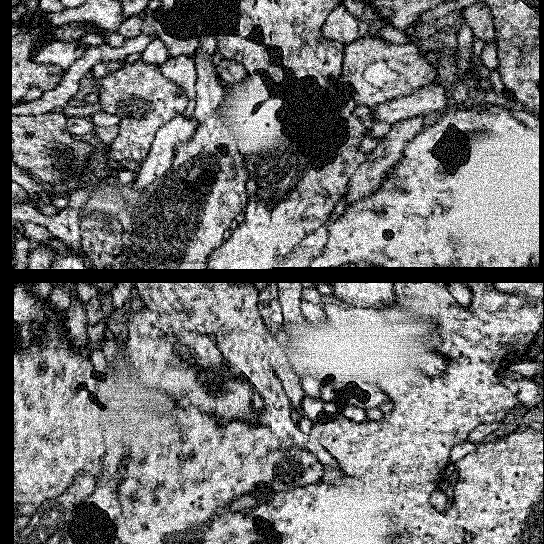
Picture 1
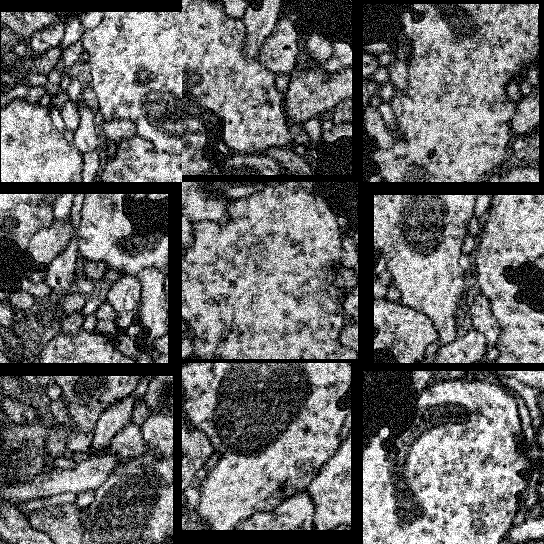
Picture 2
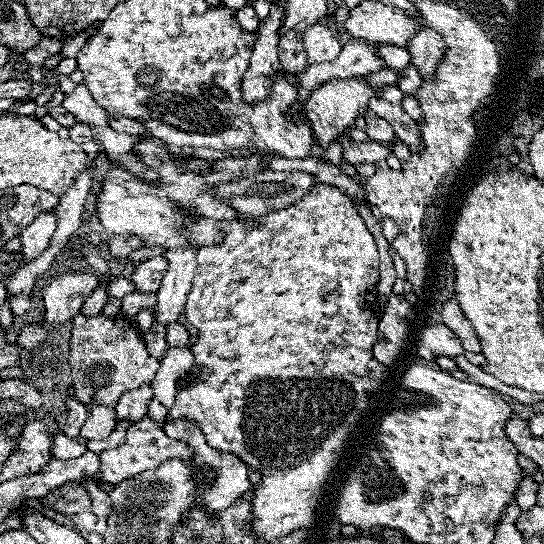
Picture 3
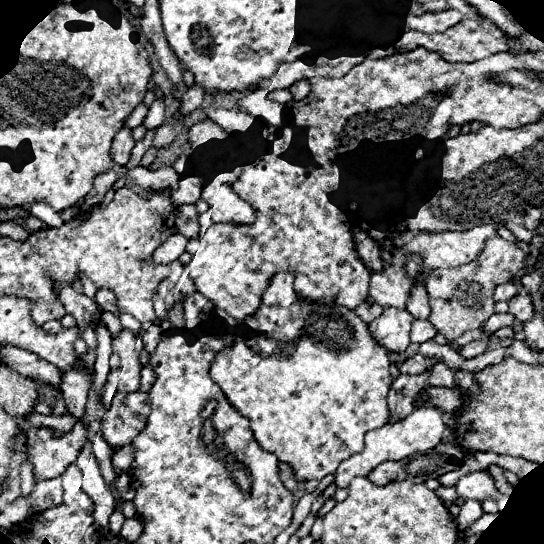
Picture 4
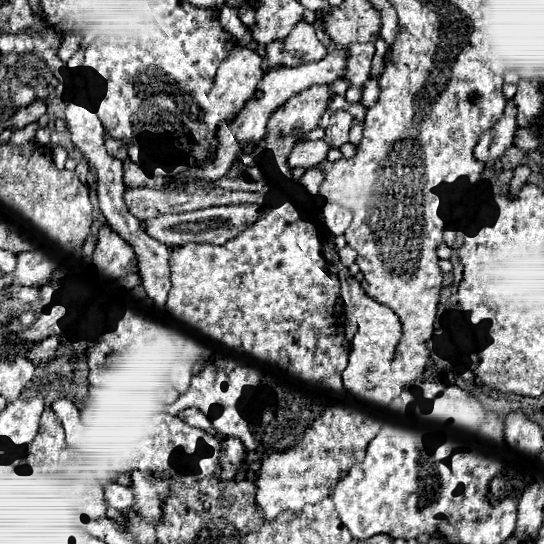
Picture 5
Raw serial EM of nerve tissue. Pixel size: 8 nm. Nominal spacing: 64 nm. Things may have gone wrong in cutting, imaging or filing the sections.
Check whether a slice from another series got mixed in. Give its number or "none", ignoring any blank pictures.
none

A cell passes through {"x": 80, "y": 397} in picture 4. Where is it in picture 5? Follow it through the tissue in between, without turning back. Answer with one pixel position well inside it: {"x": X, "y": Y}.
{"x": 303, "y": 45}

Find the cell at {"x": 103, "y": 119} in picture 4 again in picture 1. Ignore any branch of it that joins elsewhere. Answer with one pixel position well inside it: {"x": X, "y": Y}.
{"x": 534, "y": 496}

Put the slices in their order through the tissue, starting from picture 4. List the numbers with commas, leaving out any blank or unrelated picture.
4, 1, 2, 3, 5

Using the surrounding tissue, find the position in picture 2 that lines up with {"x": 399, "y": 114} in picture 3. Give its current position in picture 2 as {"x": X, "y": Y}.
{"x": 370, "y": 111}

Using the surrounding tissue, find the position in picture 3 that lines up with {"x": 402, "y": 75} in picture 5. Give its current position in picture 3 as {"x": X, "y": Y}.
{"x": 447, "y": 89}

